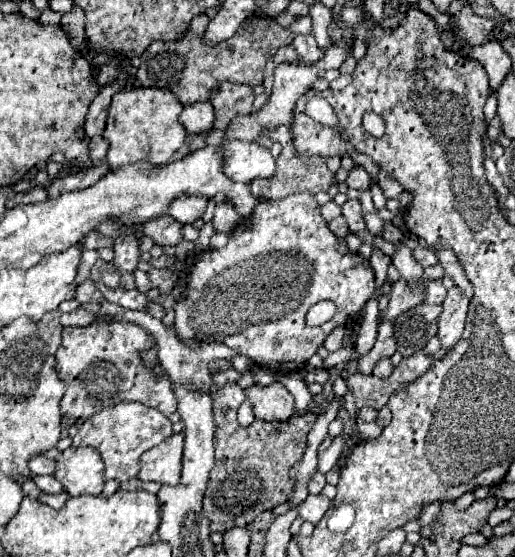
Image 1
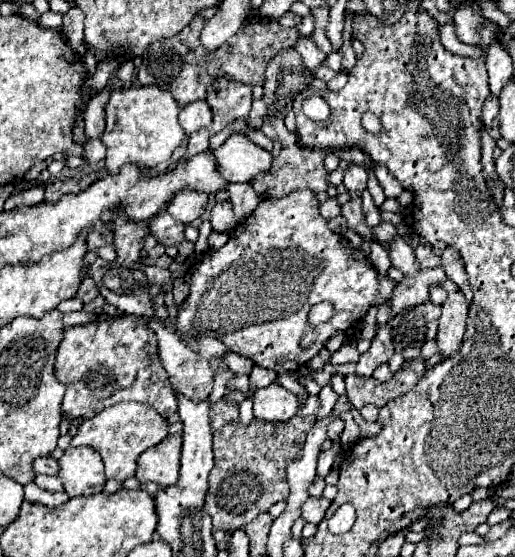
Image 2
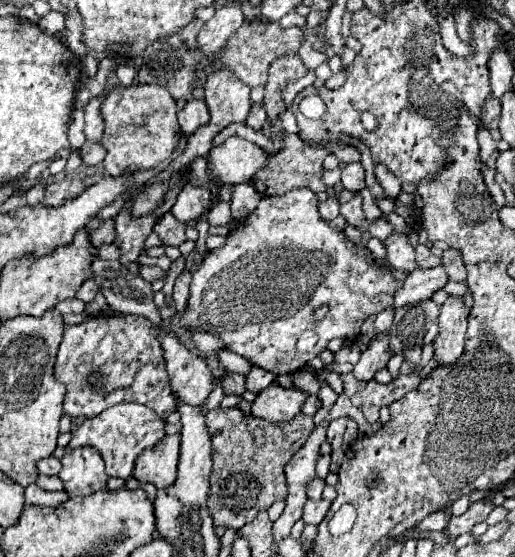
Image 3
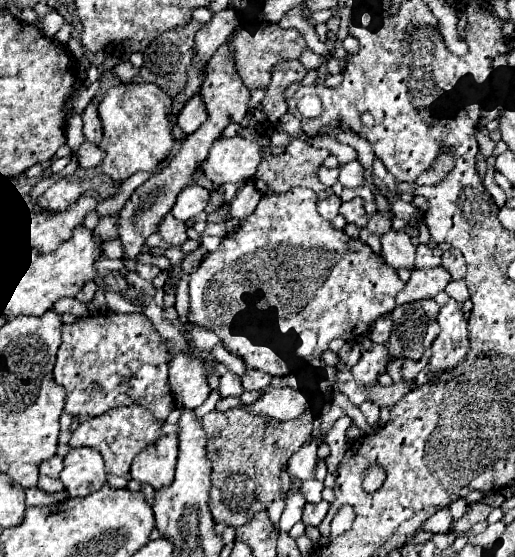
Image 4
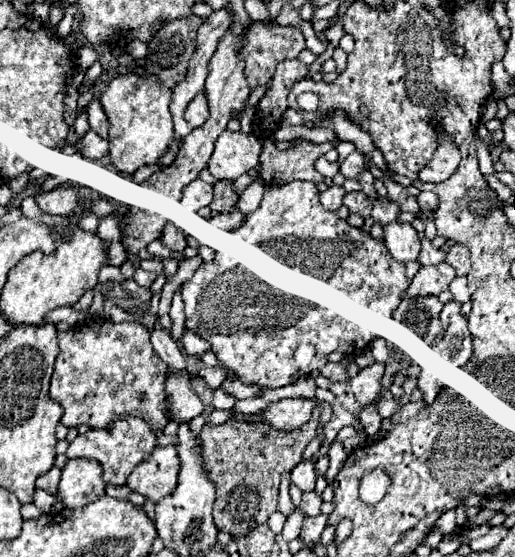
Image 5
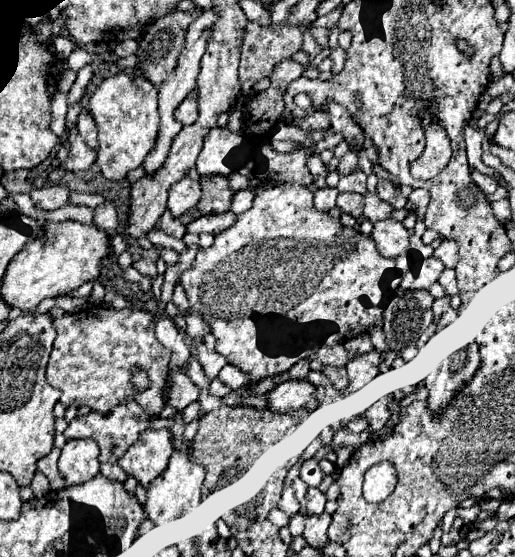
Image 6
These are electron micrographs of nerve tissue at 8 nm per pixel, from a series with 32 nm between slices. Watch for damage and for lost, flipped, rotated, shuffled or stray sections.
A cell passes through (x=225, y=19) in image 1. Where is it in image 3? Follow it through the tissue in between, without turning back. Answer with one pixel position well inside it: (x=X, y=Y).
(x=228, y=20)

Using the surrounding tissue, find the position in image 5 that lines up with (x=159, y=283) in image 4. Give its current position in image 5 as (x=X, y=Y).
(x=155, y=290)

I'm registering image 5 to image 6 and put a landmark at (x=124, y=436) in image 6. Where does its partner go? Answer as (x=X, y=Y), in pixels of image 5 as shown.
(x=128, y=454)

